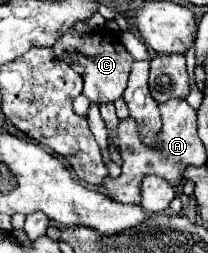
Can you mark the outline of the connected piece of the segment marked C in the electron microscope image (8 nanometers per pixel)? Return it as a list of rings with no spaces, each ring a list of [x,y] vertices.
[[[69,29],[63,35],[63,39],[59,37],[59,41],[55,41],[55,45],[51,49],[59,61],[75,63],[85,69],[83,95],[91,103],[107,103],[107,101],[115,101],[123,95],[123,91],[127,87],[127,77],[129,77],[133,57],[125,51],[123,43],[119,41],[119,37],[115,33],[99,31],[99,33],[79,35],[75,29]]]

